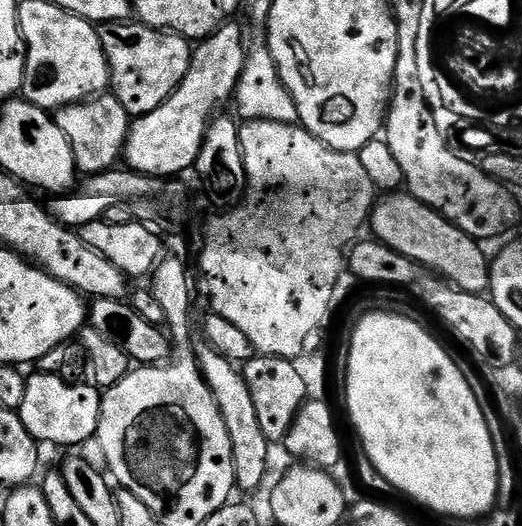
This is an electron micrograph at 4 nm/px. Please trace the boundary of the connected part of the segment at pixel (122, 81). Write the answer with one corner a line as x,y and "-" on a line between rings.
132,20
105,22
99,31
108,70
112,74
111,93
129,116
154,112
154,108
161,106
182,84
192,63
193,47
189,39

